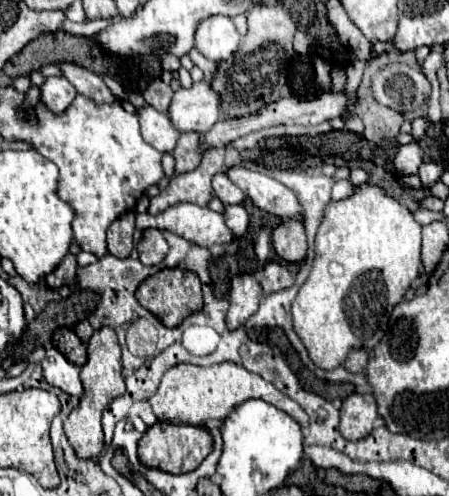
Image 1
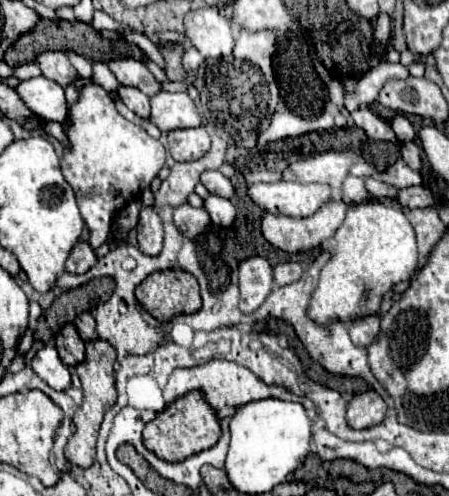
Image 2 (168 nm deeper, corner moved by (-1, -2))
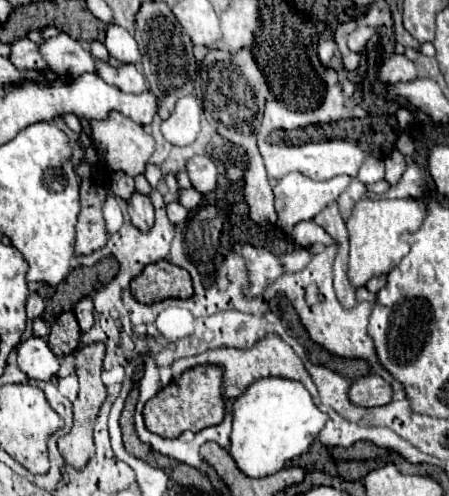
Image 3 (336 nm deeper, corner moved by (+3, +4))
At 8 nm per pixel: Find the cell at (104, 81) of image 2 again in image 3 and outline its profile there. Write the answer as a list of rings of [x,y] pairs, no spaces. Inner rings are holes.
[[[58,33],[40,45],[40,53],[48,63],[50,71],[58,77],[76,77],[86,71],[96,71],[94,57],[90,51],[68,33]]]

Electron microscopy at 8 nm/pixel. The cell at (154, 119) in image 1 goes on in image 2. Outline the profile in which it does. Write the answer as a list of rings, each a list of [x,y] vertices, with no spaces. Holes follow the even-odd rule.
[[[120,87],[118,89],[118,95],[120,95],[120,99],[122,99],[122,103],[128,107],[128,109],[132,109],[140,119],[150,119],[150,99],[142,93],[142,91],[138,91],[138,89],[134,89],[134,87]]]

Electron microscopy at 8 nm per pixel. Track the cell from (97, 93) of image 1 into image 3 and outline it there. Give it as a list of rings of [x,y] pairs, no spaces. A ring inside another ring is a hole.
[[[22,37],[18,41],[14,41],[10,45],[10,63],[18,69],[18,71],[26,71],[26,69],[34,69],[34,71],[42,71],[46,69],[46,61],[42,59],[40,51],[38,51],[38,43]]]

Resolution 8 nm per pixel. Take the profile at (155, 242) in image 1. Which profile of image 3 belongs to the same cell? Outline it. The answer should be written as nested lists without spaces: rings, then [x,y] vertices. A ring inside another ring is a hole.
[[[136,191],[134,197],[130,197],[130,201],[128,201],[128,213],[130,213],[132,223],[140,231],[148,231],[154,225],[154,207],[152,207],[148,195],[142,195]]]

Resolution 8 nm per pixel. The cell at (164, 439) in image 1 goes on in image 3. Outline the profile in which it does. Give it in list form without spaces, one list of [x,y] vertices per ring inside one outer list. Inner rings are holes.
[[[198,365],[182,373],[178,381],[162,387],[146,405],[144,421],[152,433],[174,439],[182,431],[200,431],[210,425],[218,425],[224,419],[224,395],[222,395],[222,367]]]

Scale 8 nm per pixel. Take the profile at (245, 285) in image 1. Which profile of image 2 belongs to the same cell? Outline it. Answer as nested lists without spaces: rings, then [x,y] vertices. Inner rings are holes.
[[[250,257],[239,264],[238,287],[240,290],[239,309],[242,313],[256,311],[272,289],[272,267],[262,257]]]

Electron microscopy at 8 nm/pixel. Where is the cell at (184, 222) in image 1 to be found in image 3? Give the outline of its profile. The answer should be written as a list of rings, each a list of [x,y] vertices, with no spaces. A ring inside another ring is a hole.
[[[168,203],[166,205],[166,215],[168,215],[168,219],[174,223],[174,225],[182,225],[184,221],[186,221],[186,215],[188,215],[188,211],[180,205],[180,203]]]

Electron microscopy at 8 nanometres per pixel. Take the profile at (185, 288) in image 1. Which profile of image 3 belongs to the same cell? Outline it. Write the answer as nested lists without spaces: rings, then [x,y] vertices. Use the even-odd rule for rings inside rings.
[[[166,259],[148,265],[138,277],[132,279],[130,289],[140,303],[156,303],[168,297],[188,299],[194,293],[188,271]]]

